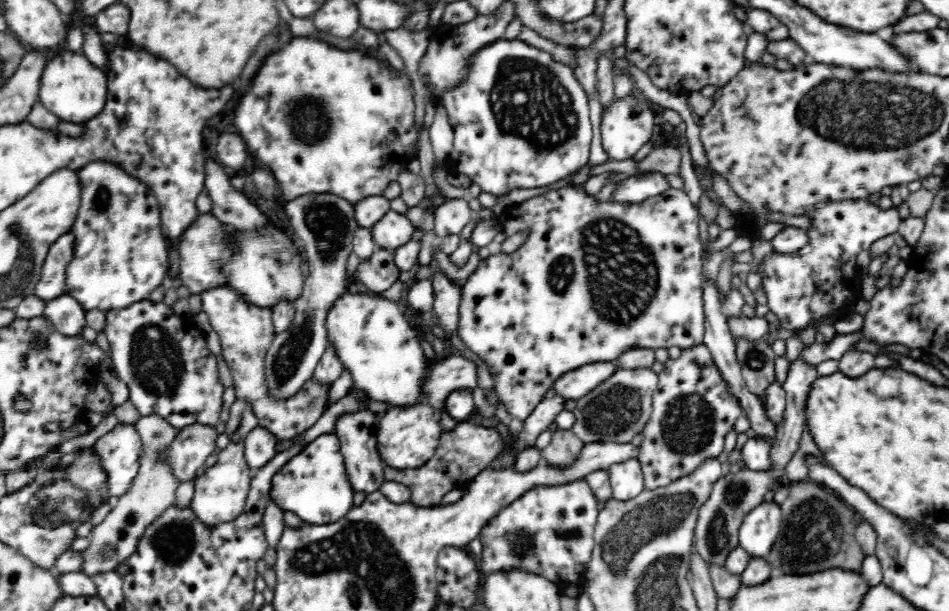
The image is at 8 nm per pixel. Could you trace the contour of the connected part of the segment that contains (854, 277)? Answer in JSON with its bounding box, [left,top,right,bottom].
[746,199,903,331]

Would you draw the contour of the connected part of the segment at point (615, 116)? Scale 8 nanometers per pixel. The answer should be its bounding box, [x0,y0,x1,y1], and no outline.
[601,95,658,161]

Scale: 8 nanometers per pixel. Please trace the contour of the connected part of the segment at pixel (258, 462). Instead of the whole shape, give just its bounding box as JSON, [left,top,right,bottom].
[244,424,277,468]

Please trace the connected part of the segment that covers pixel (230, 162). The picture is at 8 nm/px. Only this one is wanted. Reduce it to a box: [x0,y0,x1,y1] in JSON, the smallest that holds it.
[214,132,249,174]

